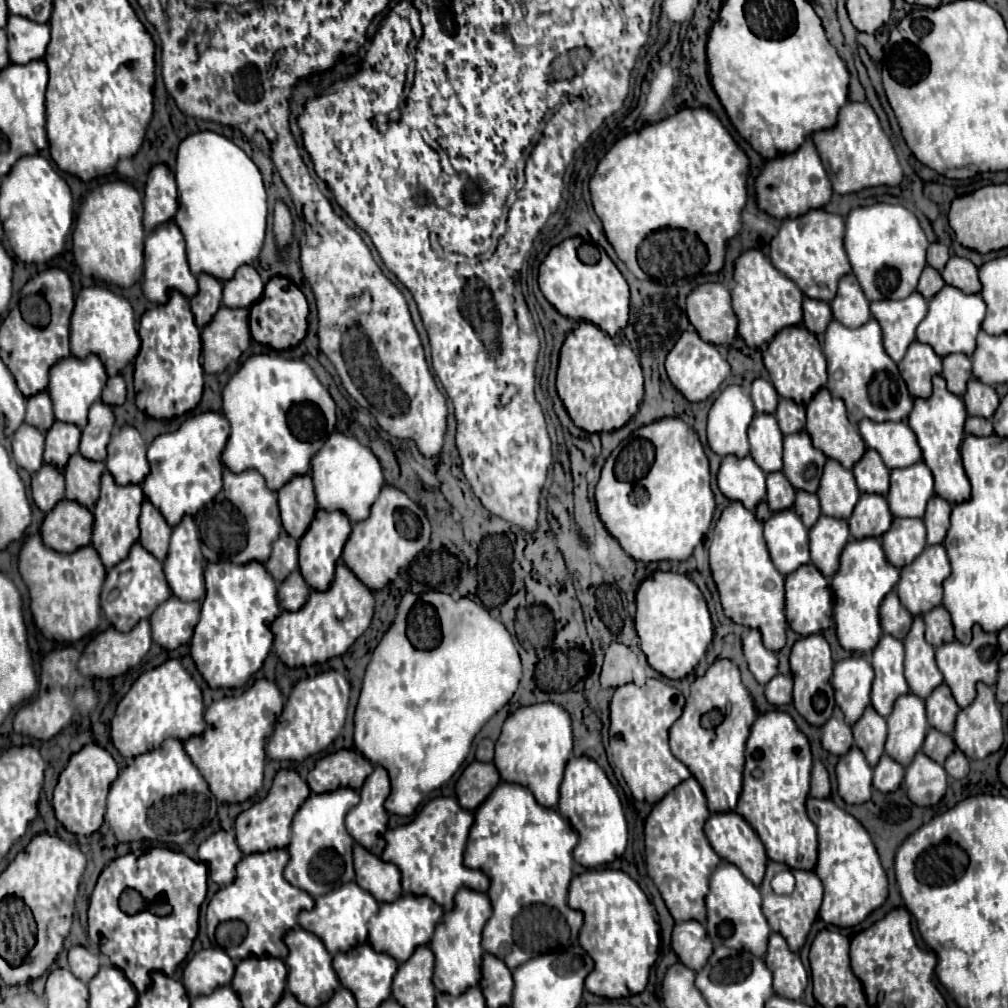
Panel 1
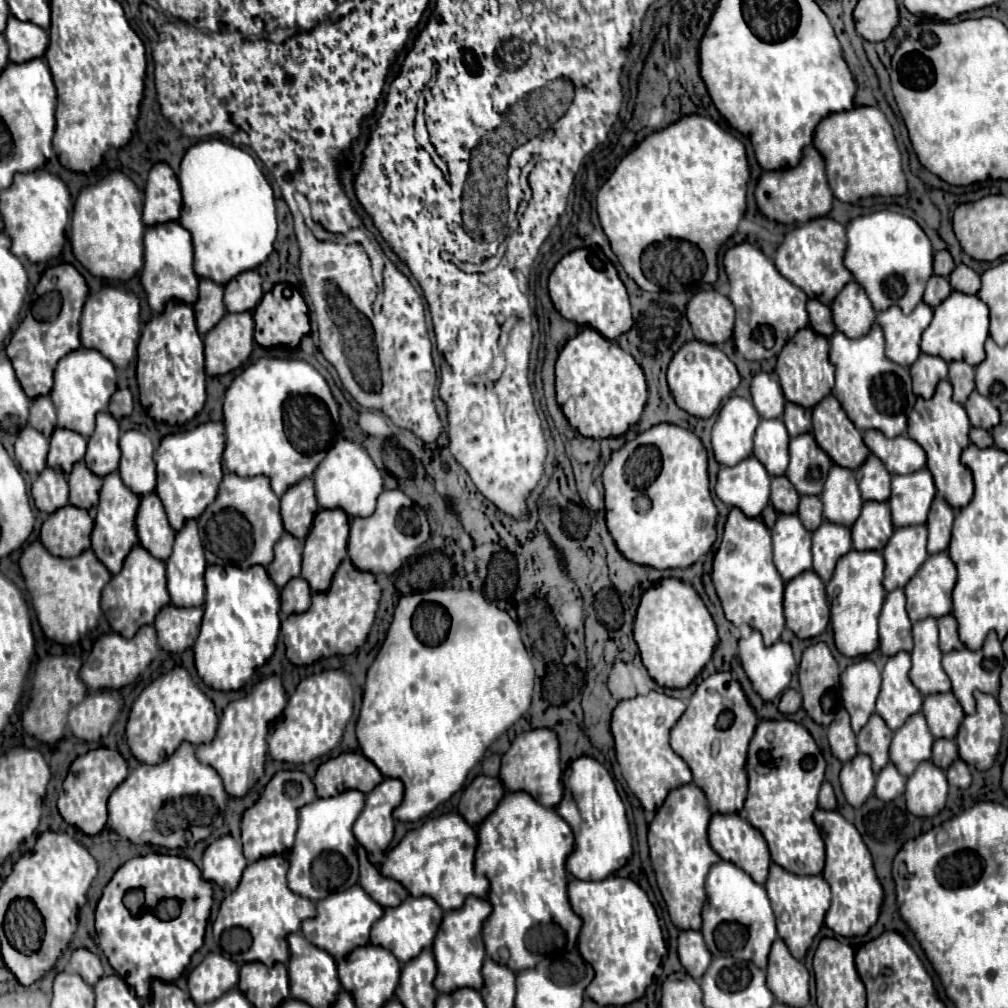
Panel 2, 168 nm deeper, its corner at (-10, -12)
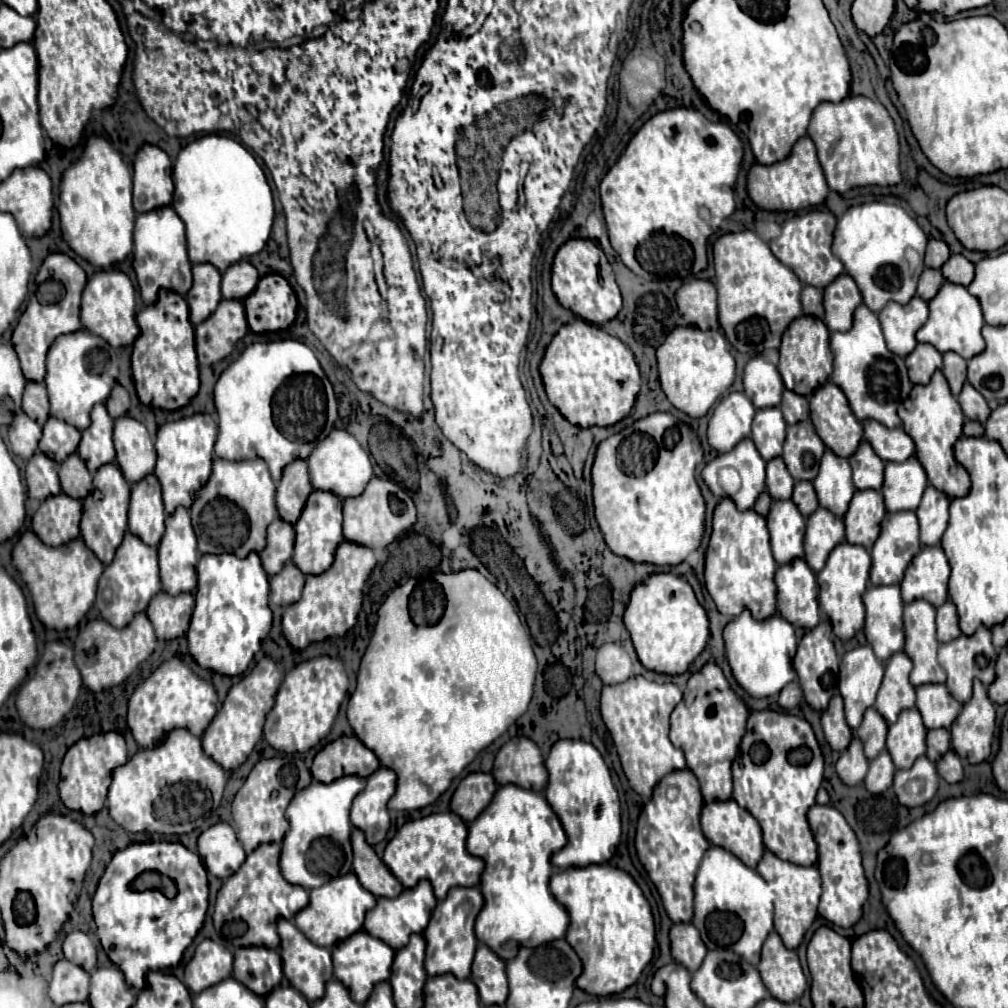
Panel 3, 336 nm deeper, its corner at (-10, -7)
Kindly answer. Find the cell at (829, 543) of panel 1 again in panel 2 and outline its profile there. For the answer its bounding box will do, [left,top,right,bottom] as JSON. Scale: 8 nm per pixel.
[813,522,853,582]

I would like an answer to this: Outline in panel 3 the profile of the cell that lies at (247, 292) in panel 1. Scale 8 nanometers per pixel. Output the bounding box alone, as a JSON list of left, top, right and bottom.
[221,261,257,299]

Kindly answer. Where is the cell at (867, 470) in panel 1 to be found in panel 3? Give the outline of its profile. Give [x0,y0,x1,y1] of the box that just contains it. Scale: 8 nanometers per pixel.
[849,441,885,489]

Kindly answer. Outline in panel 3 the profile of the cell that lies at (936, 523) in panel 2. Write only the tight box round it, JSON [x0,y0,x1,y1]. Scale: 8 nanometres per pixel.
[917,485,949,545]

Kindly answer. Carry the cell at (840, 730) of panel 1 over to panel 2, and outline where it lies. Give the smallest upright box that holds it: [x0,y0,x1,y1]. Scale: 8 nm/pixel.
[827,708,857,762]

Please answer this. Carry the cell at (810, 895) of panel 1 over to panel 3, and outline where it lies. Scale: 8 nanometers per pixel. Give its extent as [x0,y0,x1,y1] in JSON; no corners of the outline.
[757,851,821,949]

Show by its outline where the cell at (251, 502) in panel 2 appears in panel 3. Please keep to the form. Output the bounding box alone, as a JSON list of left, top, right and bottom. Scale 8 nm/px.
[191,457,277,557]

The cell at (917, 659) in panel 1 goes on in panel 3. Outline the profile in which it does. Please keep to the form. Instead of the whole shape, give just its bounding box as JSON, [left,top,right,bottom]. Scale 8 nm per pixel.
[903,599,945,683]

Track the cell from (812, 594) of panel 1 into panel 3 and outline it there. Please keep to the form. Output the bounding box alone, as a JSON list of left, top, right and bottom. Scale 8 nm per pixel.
[777,557,819,629]

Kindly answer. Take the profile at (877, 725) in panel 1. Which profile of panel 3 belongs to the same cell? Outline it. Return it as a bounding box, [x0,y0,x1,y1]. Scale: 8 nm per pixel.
[855,707,887,759]

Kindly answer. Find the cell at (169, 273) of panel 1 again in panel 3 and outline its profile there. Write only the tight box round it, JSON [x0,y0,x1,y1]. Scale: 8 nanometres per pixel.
[133,207,191,305]

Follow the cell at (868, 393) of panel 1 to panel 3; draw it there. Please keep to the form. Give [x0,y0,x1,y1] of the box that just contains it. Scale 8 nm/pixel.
[829,305,913,427]

